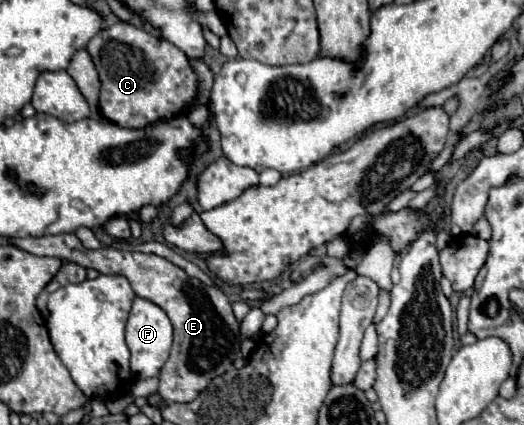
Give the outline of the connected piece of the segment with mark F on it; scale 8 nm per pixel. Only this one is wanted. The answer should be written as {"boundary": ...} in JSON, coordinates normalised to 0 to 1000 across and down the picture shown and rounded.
{"boundary":[[[258,701],[239,767],[239,800],[250,828],[250,875],[261,889],[300,885],[326,828],[326,758],[300,715],[273,701]]]}

